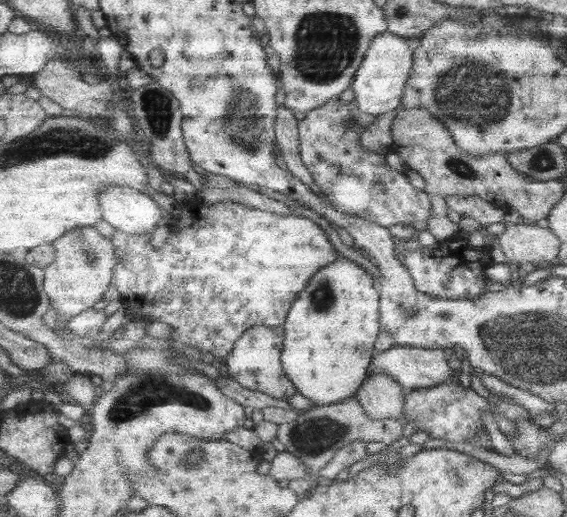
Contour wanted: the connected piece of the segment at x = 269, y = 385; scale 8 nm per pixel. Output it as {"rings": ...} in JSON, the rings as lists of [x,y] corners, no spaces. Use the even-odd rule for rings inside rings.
{"rings":[[[254,326],[240,341],[234,351],[226,359],[230,377],[237,379],[242,385],[252,390],[257,390],[277,399],[288,400],[299,393],[298,385],[290,379],[285,370],[283,355],[286,341],[284,326],[267,327]]]}

